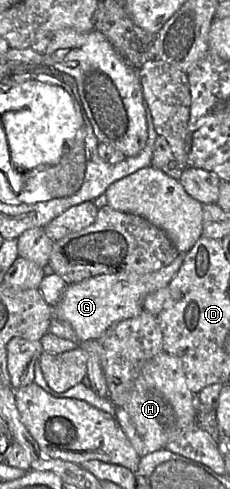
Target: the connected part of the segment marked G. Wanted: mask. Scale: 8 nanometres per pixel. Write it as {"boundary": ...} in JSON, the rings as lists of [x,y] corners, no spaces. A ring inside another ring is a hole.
{"boundary":[[[180,253],[170,265],[151,273],[120,272],[69,284],[54,308],[53,315],[70,323],[79,341],[98,340],[117,322],[138,316],[144,310],[145,297],[168,286],[178,273],[184,258],[185,253]]]}

